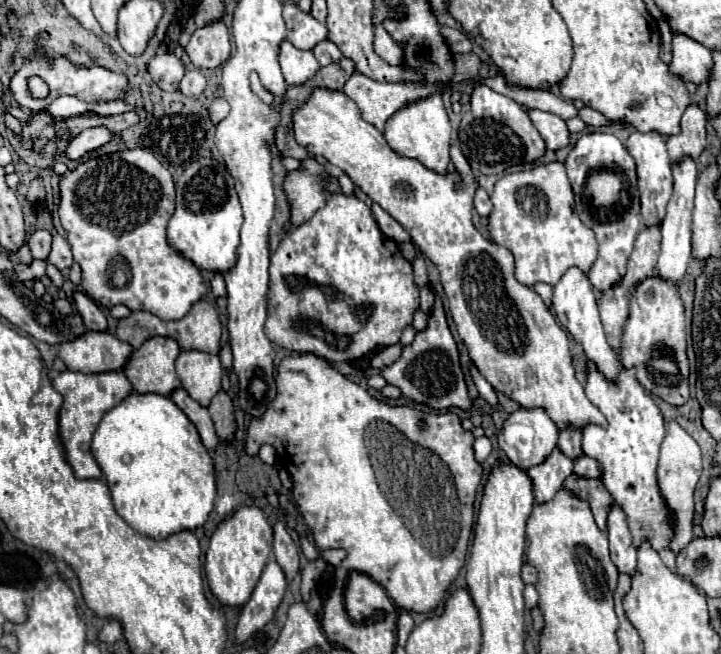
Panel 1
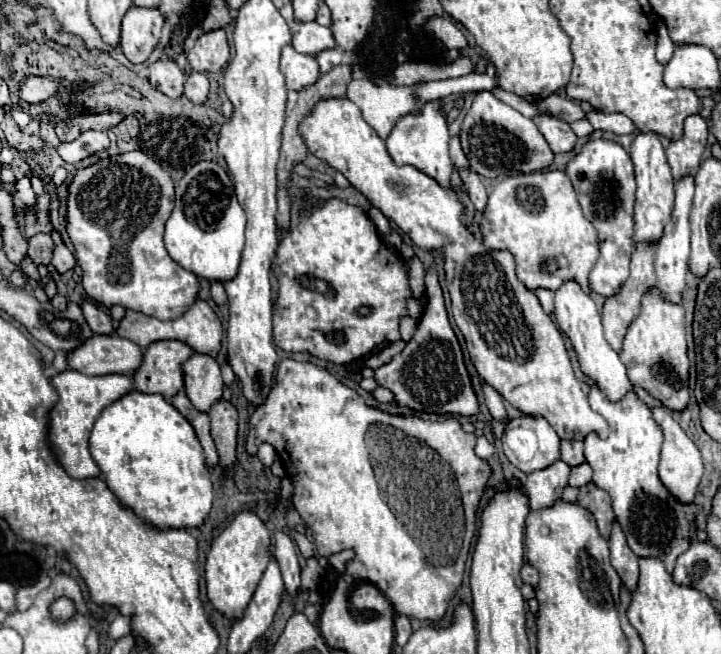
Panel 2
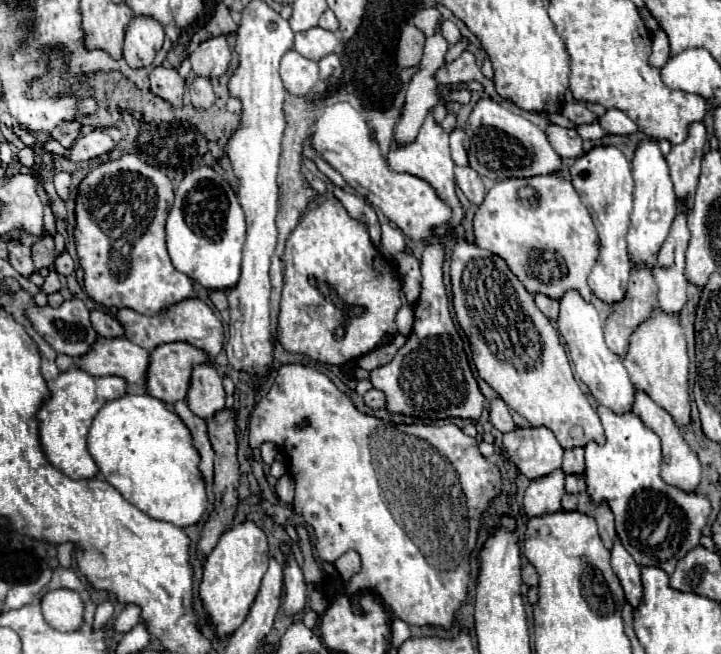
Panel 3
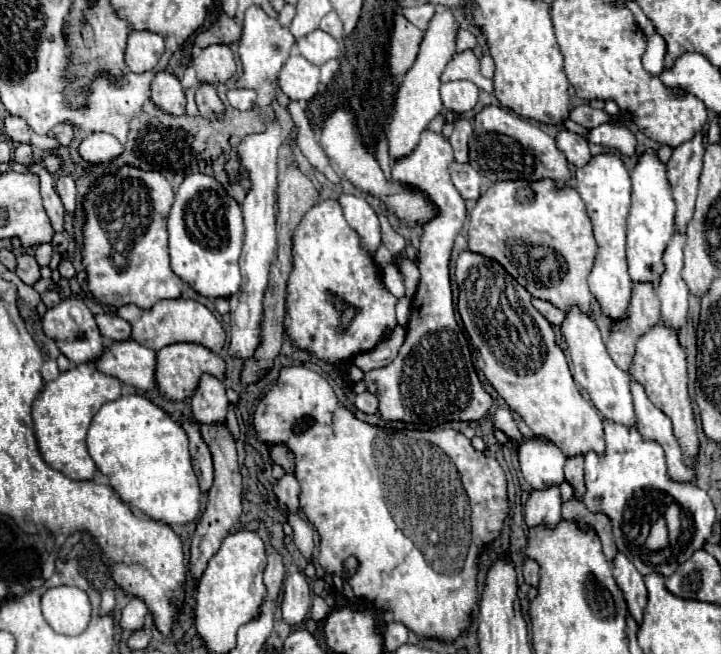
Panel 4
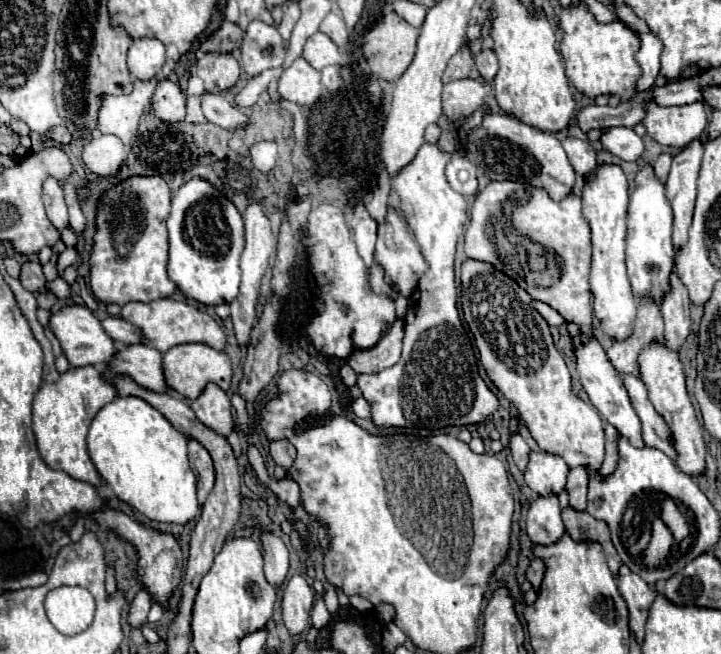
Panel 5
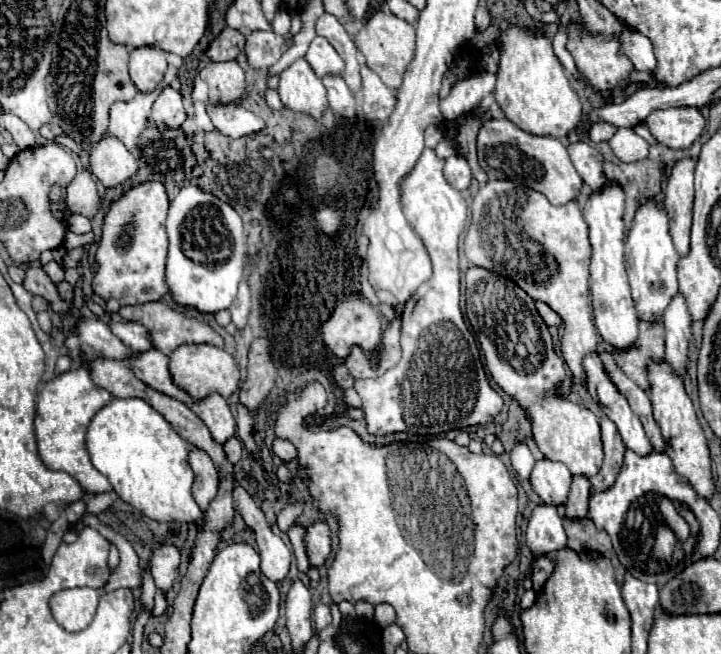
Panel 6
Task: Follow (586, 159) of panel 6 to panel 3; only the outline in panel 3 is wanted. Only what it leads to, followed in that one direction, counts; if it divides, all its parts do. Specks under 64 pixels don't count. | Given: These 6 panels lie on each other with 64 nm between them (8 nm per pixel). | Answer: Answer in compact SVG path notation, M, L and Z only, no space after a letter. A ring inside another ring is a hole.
M556 124L548 126L546 130L548 134L548 140L552 144L552 148L564 156L564 158L582 158L586 152L584 152L584 146L582 146L582 138L576 130L568 130L568 128L560 128Z

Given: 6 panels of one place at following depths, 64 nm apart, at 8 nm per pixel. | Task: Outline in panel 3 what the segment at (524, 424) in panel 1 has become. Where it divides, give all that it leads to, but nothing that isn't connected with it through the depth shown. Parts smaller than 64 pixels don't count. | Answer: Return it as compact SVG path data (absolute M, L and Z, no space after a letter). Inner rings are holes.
M516 428L502 436L502 444L528 480L548 476L562 466L562 446L548 428Z

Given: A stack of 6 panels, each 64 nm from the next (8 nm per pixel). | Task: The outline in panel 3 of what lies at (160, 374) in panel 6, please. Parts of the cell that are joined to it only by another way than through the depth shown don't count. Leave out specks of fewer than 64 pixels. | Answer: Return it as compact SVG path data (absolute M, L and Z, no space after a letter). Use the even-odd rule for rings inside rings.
M126 336L104 340L98 338L96 346L80 358L80 368L92 376L120 376L128 384L146 384L150 366L150 352L130 342Z

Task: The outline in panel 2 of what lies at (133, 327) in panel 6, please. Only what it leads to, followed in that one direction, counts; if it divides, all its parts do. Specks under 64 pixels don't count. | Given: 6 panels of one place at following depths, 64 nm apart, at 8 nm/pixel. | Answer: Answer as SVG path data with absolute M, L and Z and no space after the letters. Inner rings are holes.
M84 302L82 310L84 310L86 322L88 322L88 326L92 328L94 334L114 334L112 318L106 312L102 312L100 308L96 308L92 302Z

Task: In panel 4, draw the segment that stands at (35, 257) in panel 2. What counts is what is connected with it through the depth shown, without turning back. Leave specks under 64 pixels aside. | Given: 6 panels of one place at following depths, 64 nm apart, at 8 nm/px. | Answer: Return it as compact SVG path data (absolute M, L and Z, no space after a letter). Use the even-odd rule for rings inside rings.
M40 244L36 248L36 262L40 266L46 266L46 264L50 264L50 258L52 258L52 246L50 244Z

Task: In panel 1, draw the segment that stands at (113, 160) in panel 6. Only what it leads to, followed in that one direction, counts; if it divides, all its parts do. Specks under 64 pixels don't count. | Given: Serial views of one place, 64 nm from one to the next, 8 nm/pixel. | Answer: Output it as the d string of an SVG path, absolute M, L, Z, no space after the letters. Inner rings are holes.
M104 126L88 128L80 136L76 136L76 138L70 140L70 144L66 146L64 154L66 154L68 160L80 160L84 154L106 146L110 142L110 138L112 138L112 134Z

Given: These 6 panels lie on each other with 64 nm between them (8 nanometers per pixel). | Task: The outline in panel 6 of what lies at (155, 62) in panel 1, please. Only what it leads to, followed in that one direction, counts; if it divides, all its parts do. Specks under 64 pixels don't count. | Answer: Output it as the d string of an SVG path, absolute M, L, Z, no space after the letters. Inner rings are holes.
M166 88L158 96L158 100L154 102L150 120L156 124L156 128L162 128L162 130L168 130L168 128L176 130L176 128L180 128L182 122L186 120L182 94L172 90L172 88Z

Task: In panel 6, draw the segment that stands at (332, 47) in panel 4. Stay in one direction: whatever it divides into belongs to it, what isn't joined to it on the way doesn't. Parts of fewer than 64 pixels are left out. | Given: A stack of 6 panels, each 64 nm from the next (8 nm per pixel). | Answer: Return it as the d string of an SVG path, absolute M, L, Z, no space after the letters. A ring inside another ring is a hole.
M316 36L312 40L312 44L310 44L308 52L306 52L306 60L314 68L314 74L318 78L322 78L326 74L340 76L344 72L342 58L336 54L332 44L326 38L322 38L322 36Z

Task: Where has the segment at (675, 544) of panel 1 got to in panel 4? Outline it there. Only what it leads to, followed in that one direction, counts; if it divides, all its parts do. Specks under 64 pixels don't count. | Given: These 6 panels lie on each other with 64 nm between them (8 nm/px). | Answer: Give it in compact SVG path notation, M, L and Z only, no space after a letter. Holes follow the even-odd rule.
M630 378L630 392L634 398L634 412L636 412L638 430L642 432L642 436L646 436L646 440L654 440L654 442L662 444L662 448L666 452L668 474L680 482L692 480L694 468L688 468L682 462L682 450L672 434L670 418L648 400L642 384L638 384L634 378Z

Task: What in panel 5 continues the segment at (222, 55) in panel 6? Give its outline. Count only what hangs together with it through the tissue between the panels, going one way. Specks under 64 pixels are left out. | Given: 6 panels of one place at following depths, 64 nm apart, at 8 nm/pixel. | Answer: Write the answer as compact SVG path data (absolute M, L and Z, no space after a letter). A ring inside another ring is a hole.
M224 20L222 26L202 42L200 46L200 52L206 54L206 52L232 52L236 48L240 48L242 44L242 38L244 38L244 30L240 30L240 26Z

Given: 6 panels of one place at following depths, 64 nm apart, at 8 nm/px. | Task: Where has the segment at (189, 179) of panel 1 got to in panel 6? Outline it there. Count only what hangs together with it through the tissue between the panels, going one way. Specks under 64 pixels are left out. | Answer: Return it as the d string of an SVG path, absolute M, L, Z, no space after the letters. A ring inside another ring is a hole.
M186 186L172 200L166 230L170 238L168 262L166 262L166 284L170 288L170 296L178 306L192 306L202 314L216 314L220 310L228 310L242 280L244 262L246 262L246 228L236 210L218 200L216 196L202 192L196 186Z

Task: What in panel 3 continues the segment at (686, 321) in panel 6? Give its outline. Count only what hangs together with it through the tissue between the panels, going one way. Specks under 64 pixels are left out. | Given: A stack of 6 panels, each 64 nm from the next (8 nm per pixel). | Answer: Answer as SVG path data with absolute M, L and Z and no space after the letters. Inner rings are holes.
M678 210L676 220L670 228L670 236L658 252L658 266L654 270L654 278L658 284L658 300L664 312L678 312L686 306L686 288L688 282L684 278L684 252L690 240L690 232L686 228L686 214Z

